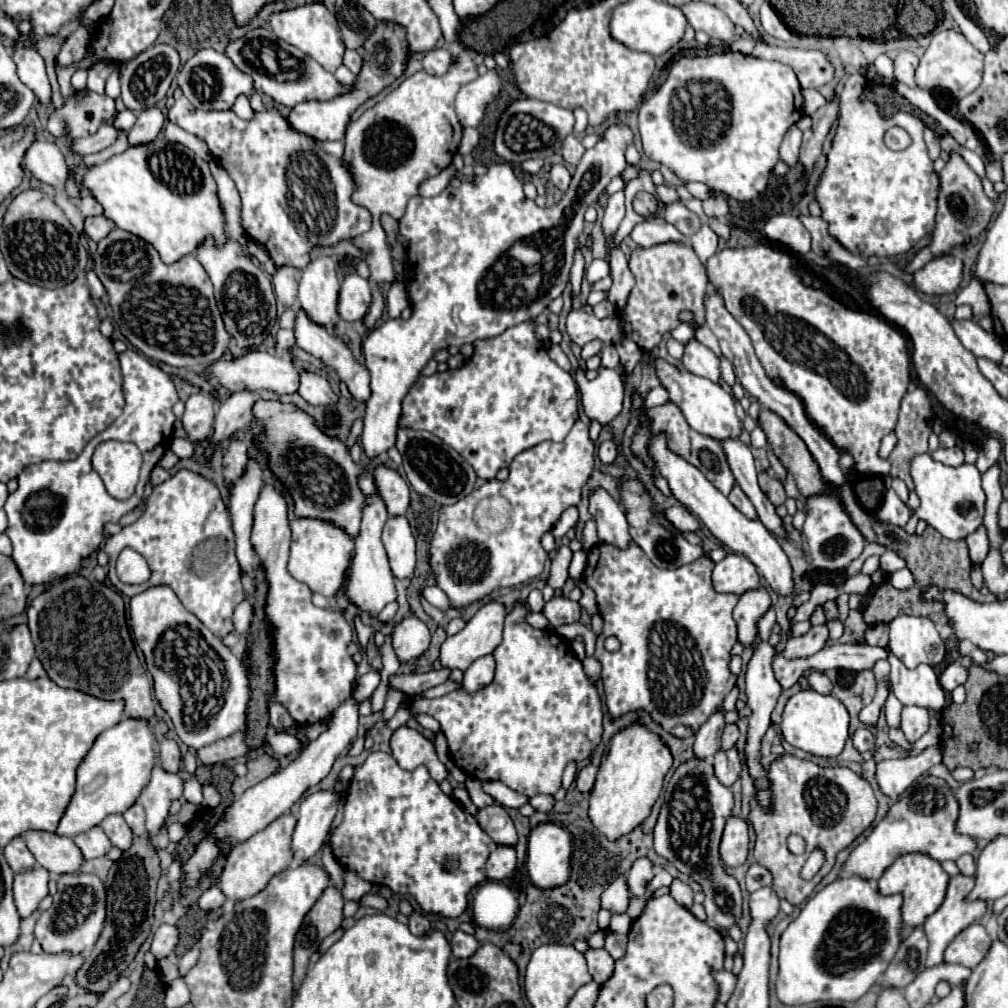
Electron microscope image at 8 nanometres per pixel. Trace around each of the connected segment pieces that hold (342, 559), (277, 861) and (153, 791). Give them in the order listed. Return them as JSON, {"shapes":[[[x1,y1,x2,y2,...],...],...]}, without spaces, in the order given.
{"shapes":[[[297,518,290,521,290,527,292,540,287,564,289,574,295,580,307,584,311,592,323,594,325,598,335,596,345,584,345,574,351,564,353,538,345,530,339,530,339,526,315,518]],[[283,814,277,820,273,820,273,824,269,824,265,830,257,832,253,838,249,838,247,842,235,846,223,866,223,872,219,876,219,888,223,890,223,894,231,900,243,900,243,898,251,898,255,896,259,890,263,890,263,886,267,886,267,882,283,872,285,868,289,868,291,860,293,860,293,850,291,850,291,836,293,836,293,828,295,828,295,816,293,814]],[[159,762,153,768,151,782,143,788,139,802,145,808,145,828,149,838,155,838,159,828,163,826,165,818,169,816,169,806,173,800,179,800,183,796,183,780,177,774,165,772]]]}

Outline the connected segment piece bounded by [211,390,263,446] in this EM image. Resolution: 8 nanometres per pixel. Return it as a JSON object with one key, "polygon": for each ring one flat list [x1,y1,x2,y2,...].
{"polygon":[[241,390,227,396,221,404,219,412,215,414,213,422,213,444,217,446,223,438,233,436,239,428,247,428,253,420,253,404,263,398,263,390]]}

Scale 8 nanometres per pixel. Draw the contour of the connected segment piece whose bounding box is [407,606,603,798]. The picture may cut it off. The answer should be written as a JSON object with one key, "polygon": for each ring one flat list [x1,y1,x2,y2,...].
{"polygon":[[523,606,507,614,503,642,493,652,497,670,489,686,474,694,459,688,433,700,415,694,409,696,407,708,413,714,429,714,441,724,449,742,451,758,467,776,477,778,479,782,501,780,511,790,531,798,537,794,555,794,561,788,561,776,567,762,585,760,601,742,603,706,595,684,591,684,585,676,583,666,569,650,569,644,555,632,531,628,525,622,525,614]]}

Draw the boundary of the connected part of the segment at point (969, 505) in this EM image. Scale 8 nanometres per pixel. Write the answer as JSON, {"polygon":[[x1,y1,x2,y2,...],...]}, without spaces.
{"polygon":[[919,454,911,460,909,474,915,484,915,492,921,500,917,516,941,532,949,540,965,538,975,532,983,522,985,512,985,492,981,488,981,474,973,464,963,464,959,468,945,466,931,458,931,454]]}

